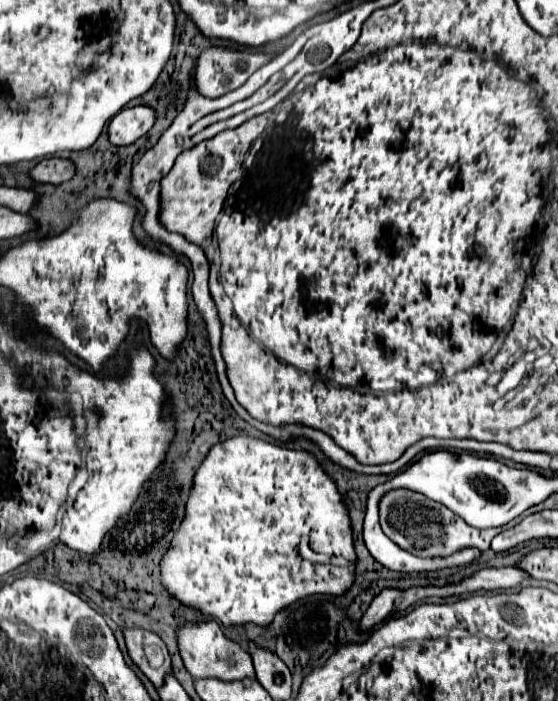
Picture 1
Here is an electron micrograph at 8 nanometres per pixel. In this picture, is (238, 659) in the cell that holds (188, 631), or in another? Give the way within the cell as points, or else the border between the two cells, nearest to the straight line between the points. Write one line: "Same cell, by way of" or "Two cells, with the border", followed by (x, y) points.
Same cell, by way of (214, 644)

